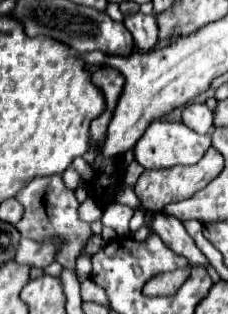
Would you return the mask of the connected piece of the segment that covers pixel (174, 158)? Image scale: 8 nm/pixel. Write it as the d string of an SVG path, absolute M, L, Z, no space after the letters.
M161 120L161 122L153 122L149 126L149 130L145 130L141 140L133 148L133 152L135 152L135 160L143 168L171 168L171 166L177 166L177 164L181 164L181 166L197 164L197 160L201 160L201 156L205 154L205 150L209 146L211 146L211 136L209 134L199 136L181 122Z

